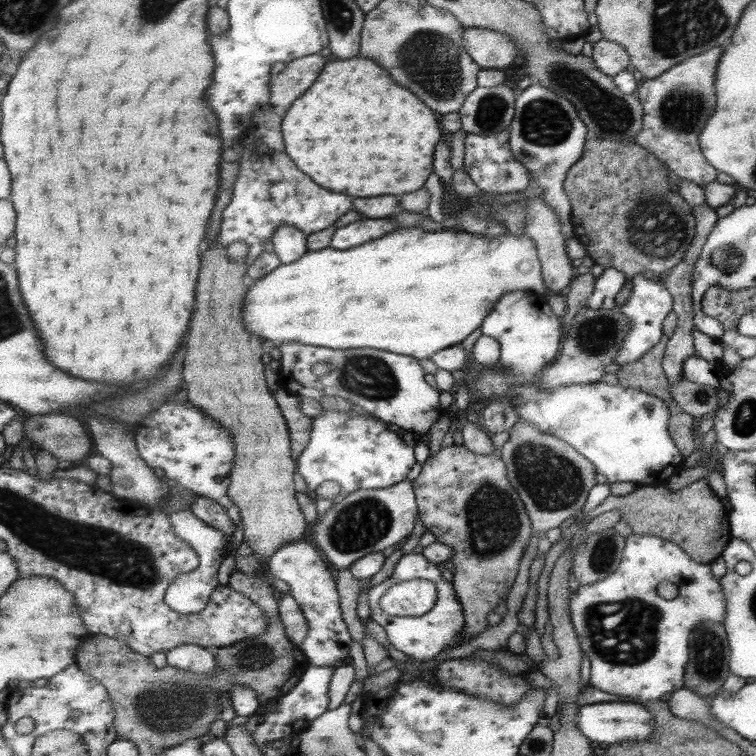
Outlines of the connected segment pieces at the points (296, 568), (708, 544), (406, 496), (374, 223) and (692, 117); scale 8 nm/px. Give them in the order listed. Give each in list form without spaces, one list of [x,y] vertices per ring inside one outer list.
[[[304,539],[292,541],[280,548],[272,557],[269,570],[274,578],[285,581],[291,587],[291,593],[308,615],[310,634],[301,647],[311,660],[311,664],[323,667],[336,661],[338,664],[340,661],[347,663],[352,656],[352,645],[355,640],[344,616],[339,584],[318,548]]]
[[[705,481],[691,483],[679,491],[670,491],[665,484],[652,484],[638,486],[634,492],[624,496],[608,496],[608,500],[590,514],[587,522],[608,511],[618,512],[620,520],[626,521],[632,527],[632,532],[663,537],[700,563],[710,564],[716,560],[731,539],[728,512],[722,498]]]
[[[412,482],[396,484],[396,486],[382,489],[358,490],[352,492],[344,500],[335,504],[326,514],[326,518],[319,518],[316,522],[316,540],[327,558],[339,569],[350,569],[355,562],[372,553],[382,553],[386,548],[399,544],[412,536],[420,516],[419,500]]]
[[[362,220],[354,222],[338,229],[332,241],[332,248],[340,250],[350,250],[354,247],[362,246],[374,238],[382,238],[388,232],[398,230],[398,224],[392,220]]]
[[[708,50],[683,60],[653,79],[643,79],[635,93],[643,105],[643,128],[636,144],[652,151],[676,176],[698,184],[714,182],[719,173],[700,150],[700,128],[714,108],[714,72],[720,50]]]

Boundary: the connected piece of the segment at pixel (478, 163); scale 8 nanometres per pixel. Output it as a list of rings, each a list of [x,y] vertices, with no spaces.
[[[510,129],[495,135],[484,136],[476,133],[468,133],[466,136],[464,169],[472,176],[476,184],[487,193],[508,194],[508,192],[524,192],[532,184],[532,174],[514,156],[510,139]]]

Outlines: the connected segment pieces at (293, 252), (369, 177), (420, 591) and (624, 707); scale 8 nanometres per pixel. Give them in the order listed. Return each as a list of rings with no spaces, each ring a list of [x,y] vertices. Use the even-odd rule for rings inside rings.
[[[290,223],[278,228],[278,231],[274,233],[273,244],[283,264],[292,264],[310,251],[308,235]]]
[[[358,56],[356,60],[338,60],[326,66],[326,72],[318,82],[294,102],[284,118],[284,136],[292,160],[318,184],[342,194],[366,198],[424,188],[434,174],[436,144],[444,138],[444,132],[436,112],[424,104],[420,96],[400,86],[390,72],[374,60]]]
[[[415,579],[396,584],[380,600],[384,610],[401,617],[418,617],[428,614],[439,599],[437,584],[425,579]]]
[[[625,701],[602,702],[587,704],[578,713],[578,726],[580,730],[594,742],[605,742],[608,745],[619,743],[620,741],[642,741],[648,739],[654,731],[654,716],[648,712],[644,705],[638,703],[628,703]]]

